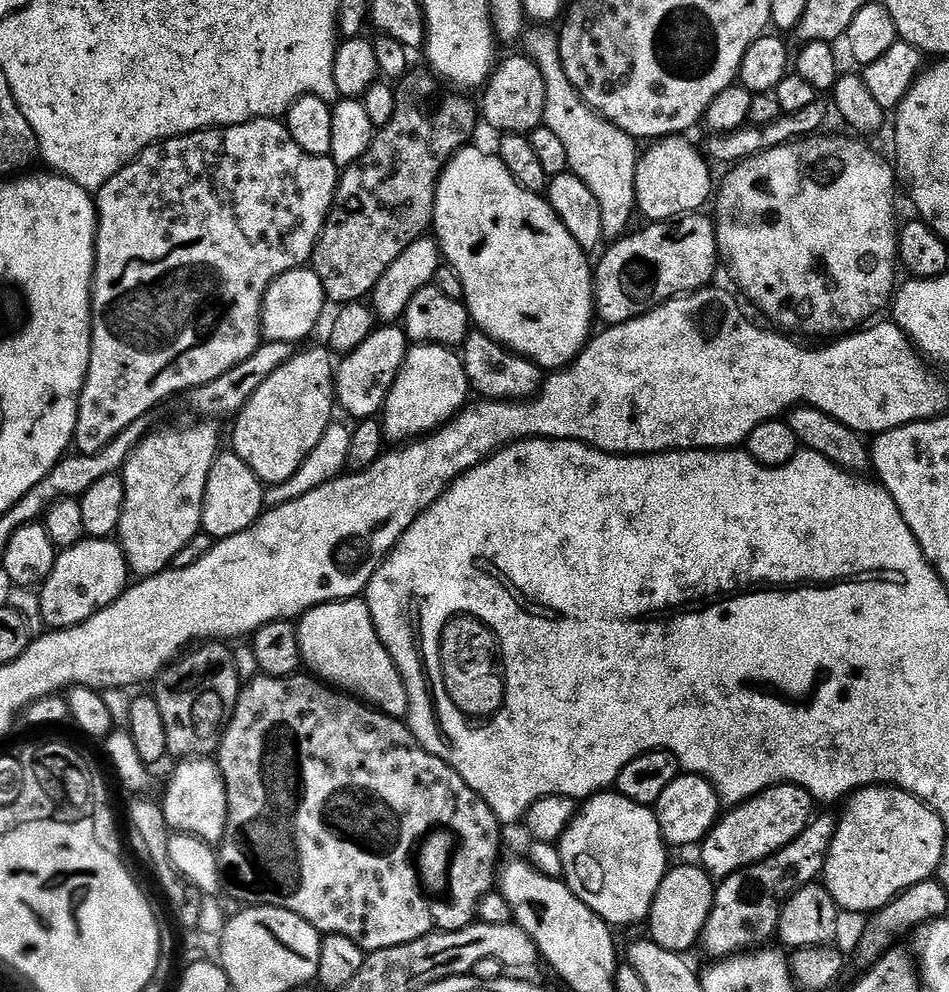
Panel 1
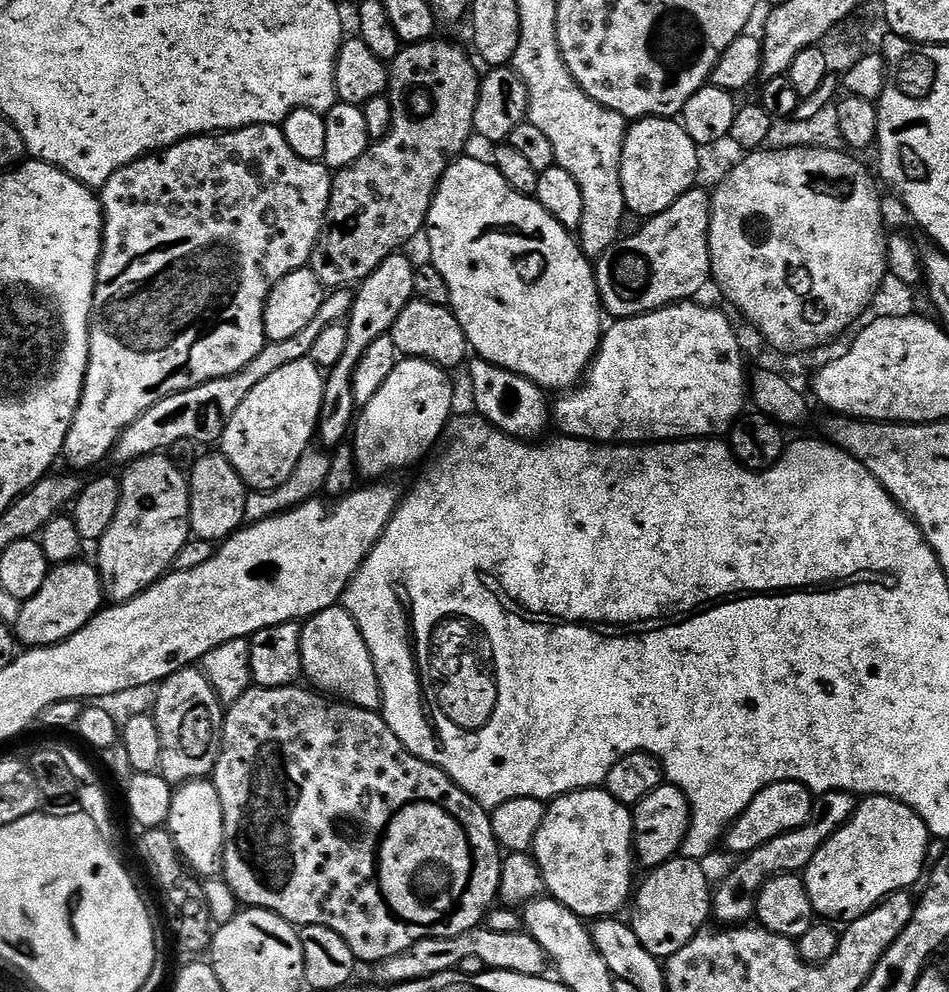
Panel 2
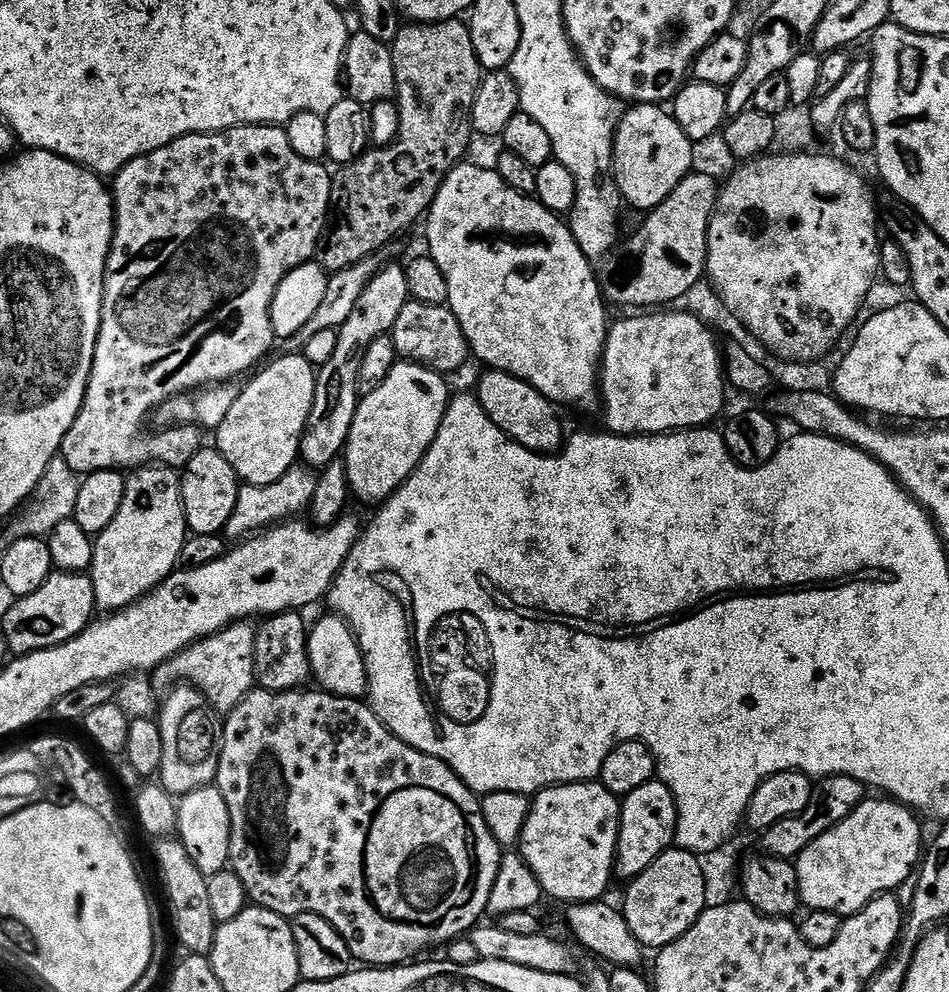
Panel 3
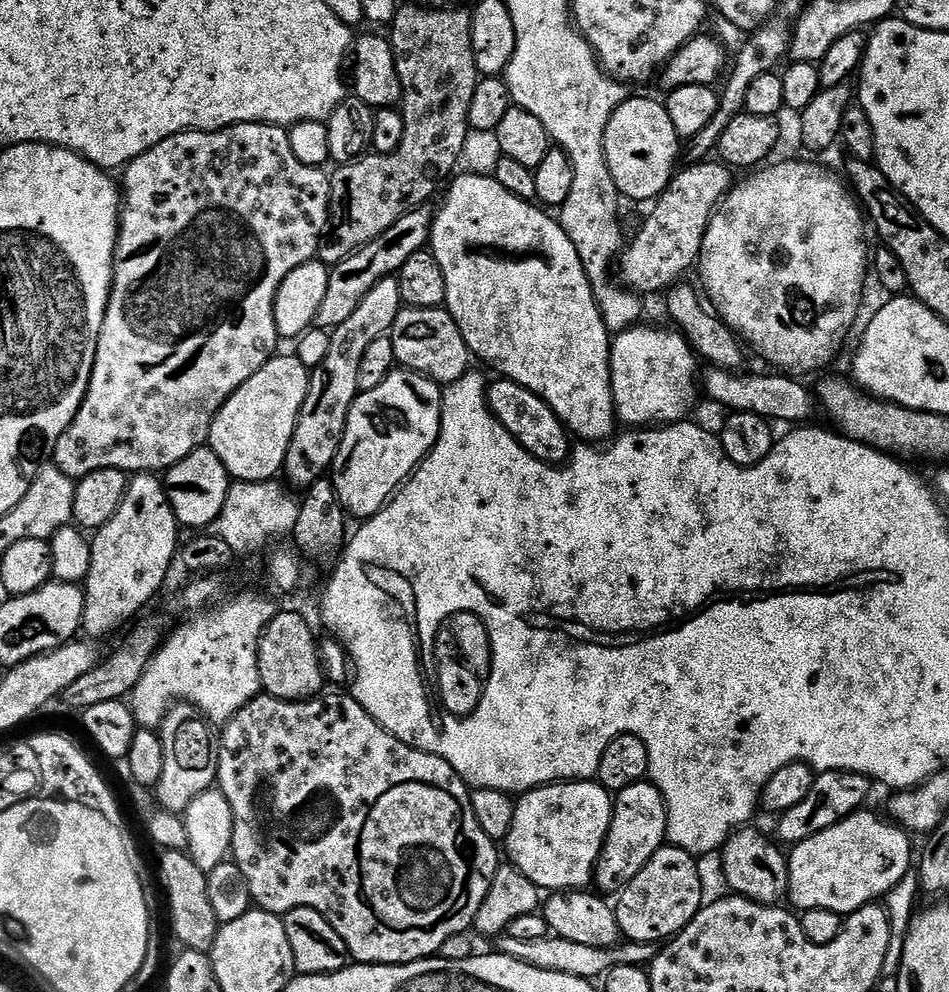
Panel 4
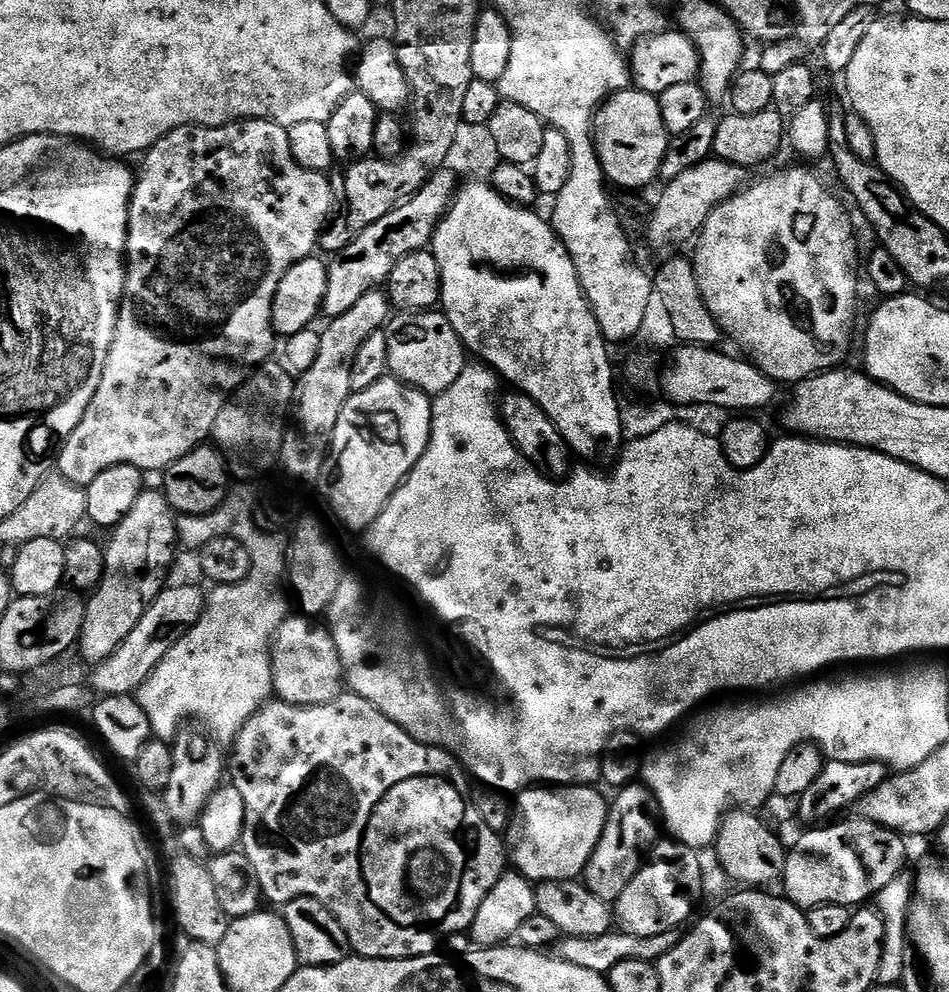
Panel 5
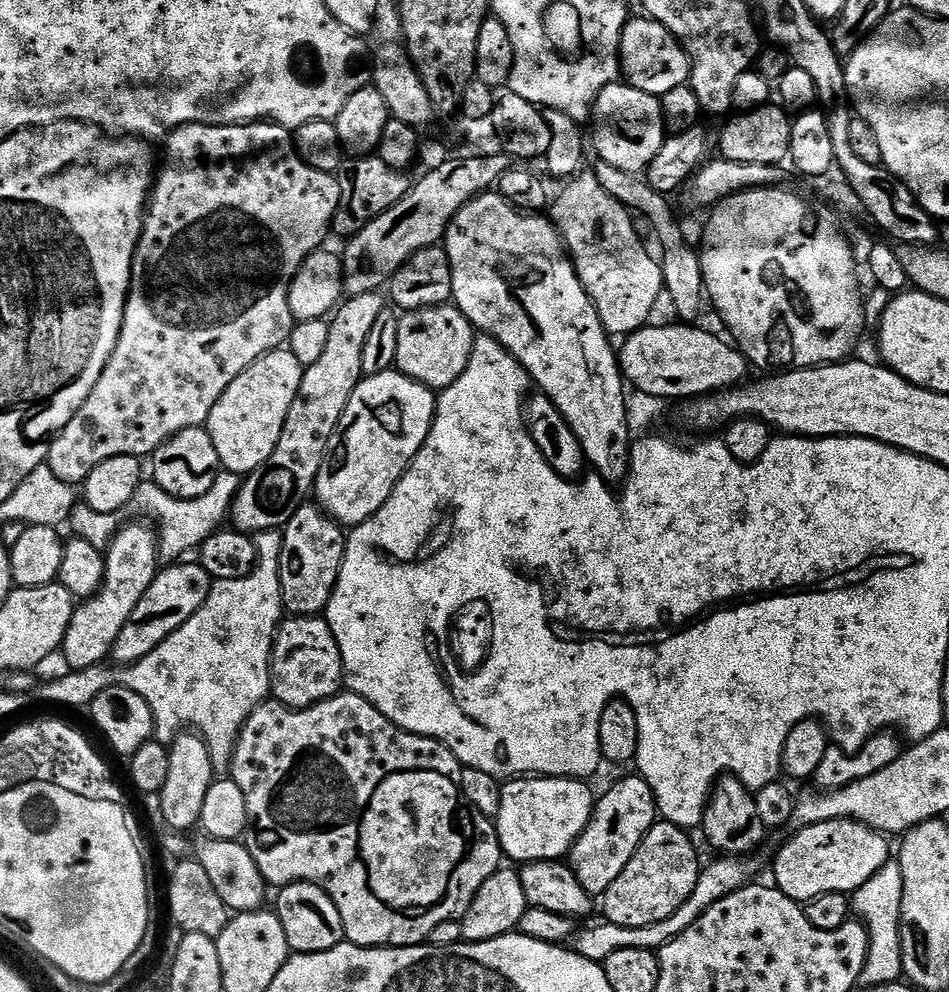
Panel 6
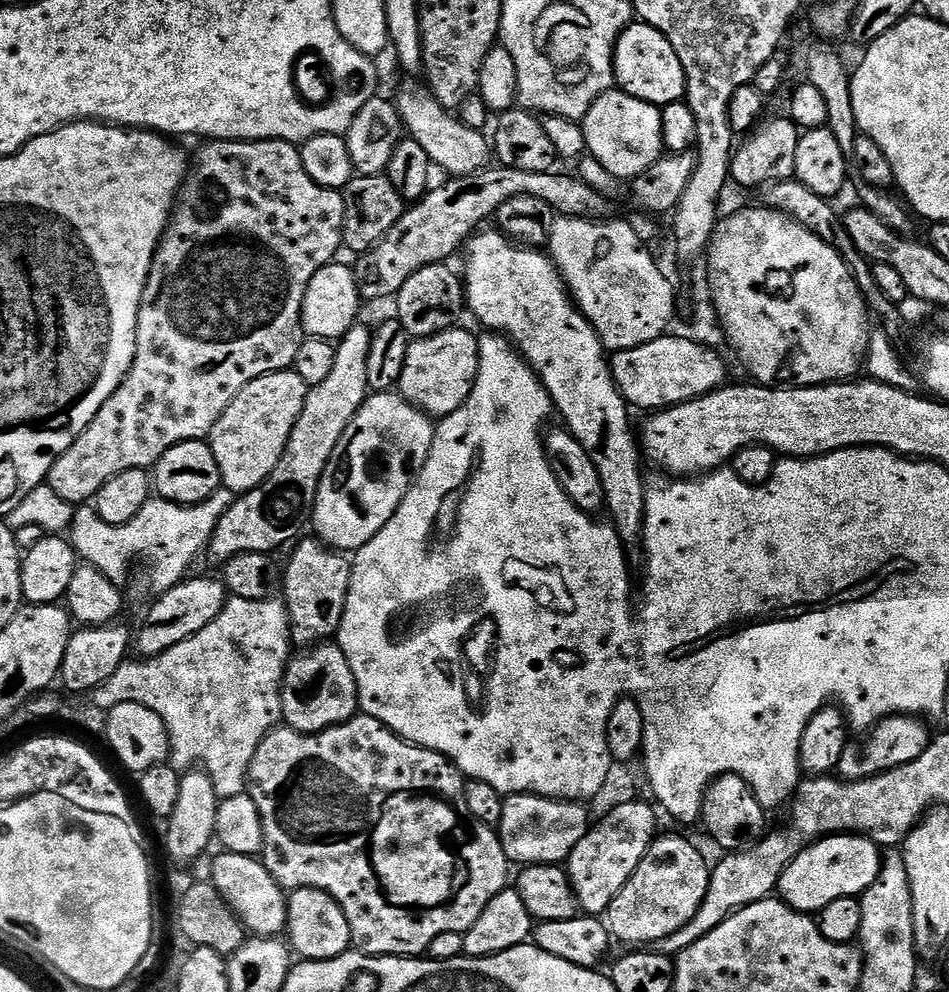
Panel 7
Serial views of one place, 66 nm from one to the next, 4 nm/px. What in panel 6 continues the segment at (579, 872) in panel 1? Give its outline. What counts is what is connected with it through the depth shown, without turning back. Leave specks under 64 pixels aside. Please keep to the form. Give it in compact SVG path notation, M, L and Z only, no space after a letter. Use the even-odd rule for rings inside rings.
M516 778L502 788L502 806L494 817L496 837L500 839L500 851L505 857L517 860L517 865L544 865L560 862L571 853L576 841L588 829L594 815L594 796L589 785L582 780L563 778Z

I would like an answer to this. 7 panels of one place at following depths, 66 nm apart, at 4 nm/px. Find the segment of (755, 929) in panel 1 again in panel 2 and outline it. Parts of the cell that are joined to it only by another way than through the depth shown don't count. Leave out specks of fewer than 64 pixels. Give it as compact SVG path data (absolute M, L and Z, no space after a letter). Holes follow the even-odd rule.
M822 792L815 797L812 812L802 826L758 846L753 852L747 853L744 860L714 892L714 916L724 926L740 926L757 915L756 902L758 893L769 879L781 874L800 874L808 863L818 854L818 850L836 831L851 820L856 813L858 800L851 792Z

